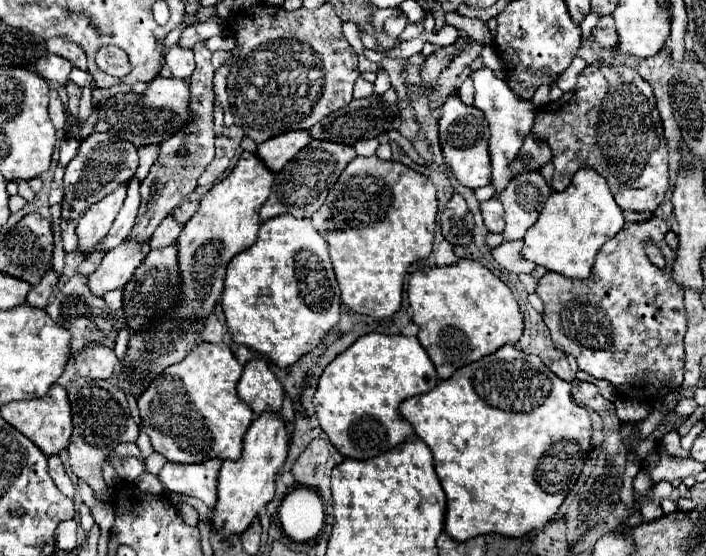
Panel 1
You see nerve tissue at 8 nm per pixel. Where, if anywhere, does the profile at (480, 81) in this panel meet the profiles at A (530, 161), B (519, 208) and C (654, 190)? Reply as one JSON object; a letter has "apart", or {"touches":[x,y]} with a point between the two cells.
{"A":{"touches":[517,153]},"B":{"touches":[505,188]},"C":{"touches":[534,119]}}

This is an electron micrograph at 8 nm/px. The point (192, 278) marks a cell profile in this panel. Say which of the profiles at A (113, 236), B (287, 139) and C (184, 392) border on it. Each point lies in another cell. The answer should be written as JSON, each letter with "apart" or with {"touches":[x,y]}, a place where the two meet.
{"A":"apart","B":{"touches":[263,162]},"C":{"touches":[167,367]}}

